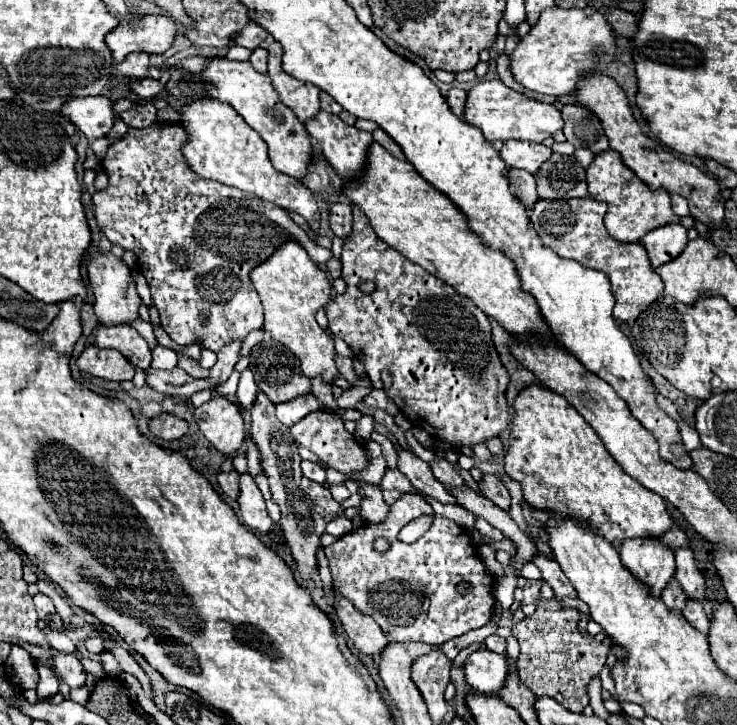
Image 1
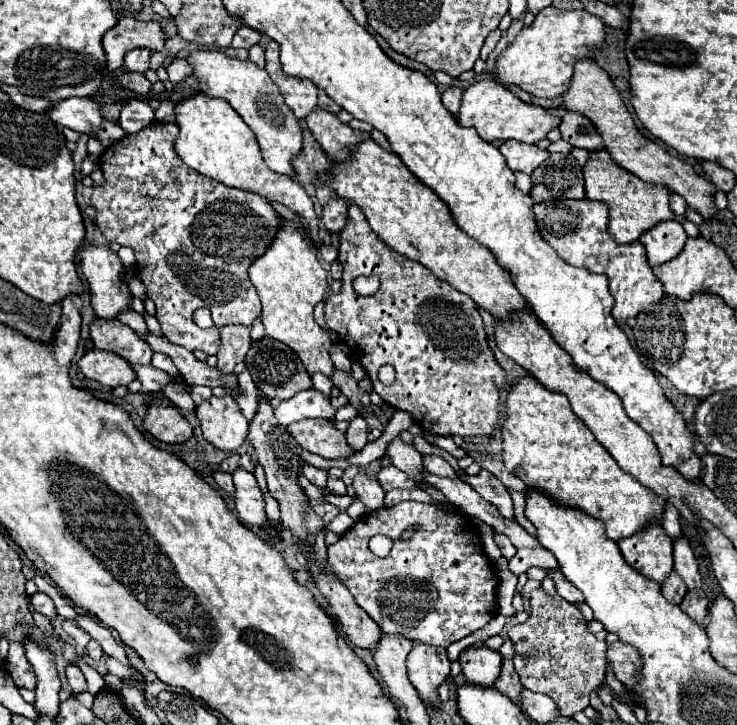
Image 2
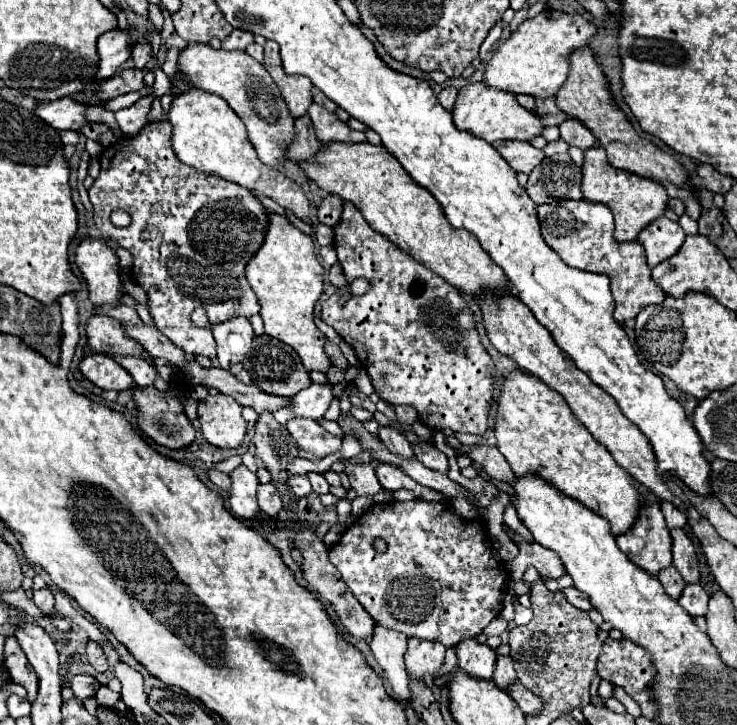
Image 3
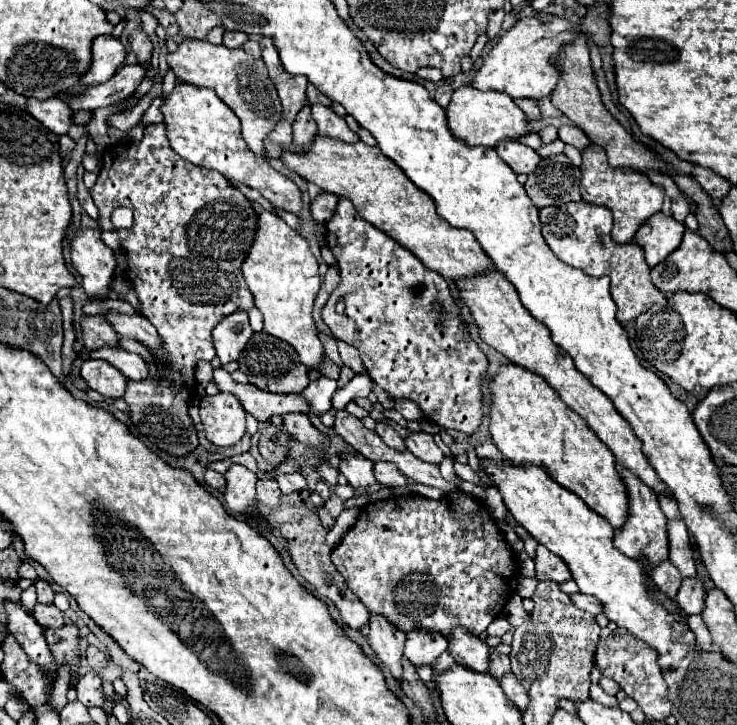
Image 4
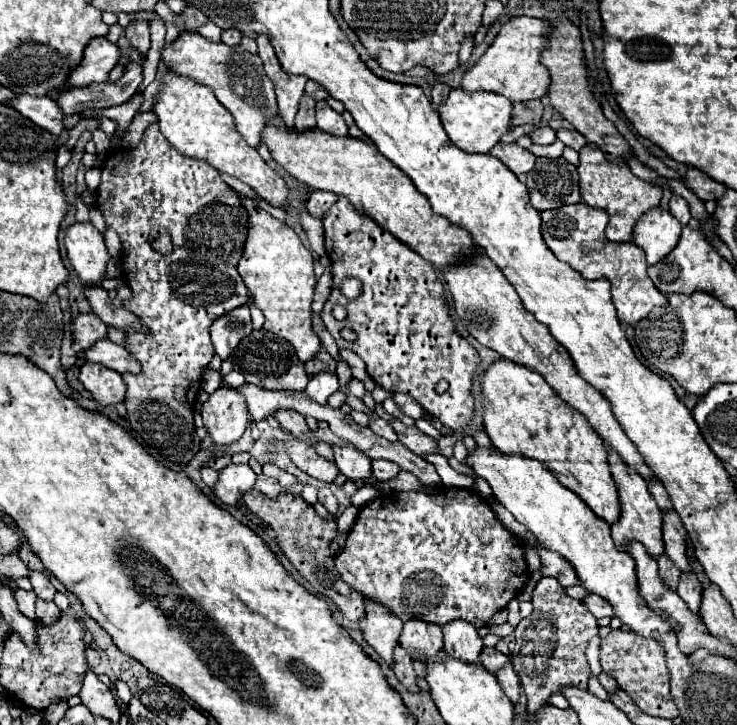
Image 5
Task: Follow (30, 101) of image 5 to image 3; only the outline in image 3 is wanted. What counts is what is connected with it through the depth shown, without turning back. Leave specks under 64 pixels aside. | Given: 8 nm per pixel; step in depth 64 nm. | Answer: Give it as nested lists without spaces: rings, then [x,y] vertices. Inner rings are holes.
[[[62,98],[54,102],[42,102],[36,106],[34,112],[56,130],[80,130],[84,128],[84,124],[88,124],[84,116],[86,108],[88,106],[82,102],[76,102],[72,98]]]

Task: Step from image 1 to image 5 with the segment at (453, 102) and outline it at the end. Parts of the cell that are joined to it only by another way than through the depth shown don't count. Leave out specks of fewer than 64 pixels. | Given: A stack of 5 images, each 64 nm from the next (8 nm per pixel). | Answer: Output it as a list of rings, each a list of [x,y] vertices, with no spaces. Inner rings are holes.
[[[434,82],[434,86],[432,86],[432,104],[438,108],[440,104],[444,104],[444,100],[446,100],[446,96],[450,94],[450,86],[448,84],[442,84],[442,82]]]

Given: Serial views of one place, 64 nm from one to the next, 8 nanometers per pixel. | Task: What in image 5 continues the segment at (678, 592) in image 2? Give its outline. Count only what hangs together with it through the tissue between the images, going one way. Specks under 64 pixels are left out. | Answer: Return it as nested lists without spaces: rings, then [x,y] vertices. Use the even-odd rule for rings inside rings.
[[[666,554],[658,558],[658,576],[666,584],[666,588],[676,590],[678,580],[680,580],[680,570],[678,570],[678,566]]]

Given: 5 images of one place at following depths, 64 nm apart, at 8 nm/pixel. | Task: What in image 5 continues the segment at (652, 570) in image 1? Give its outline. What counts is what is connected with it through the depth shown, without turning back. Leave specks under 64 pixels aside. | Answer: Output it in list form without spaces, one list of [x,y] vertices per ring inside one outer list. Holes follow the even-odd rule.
[[[608,448],[608,460],[610,460],[610,472],[618,484],[620,492],[620,502],[622,502],[622,514],[620,520],[612,526],[612,540],[618,550],[628,550],[630,542],[640,542],[644,544],[646,552],[652,558],[658,558],[664,554],[664,540],[662,540],[662,510],[656,506],[654,498],[648,492],[648,484],[642,476],[638,476],[634,470],[630,470],[620,456]]]

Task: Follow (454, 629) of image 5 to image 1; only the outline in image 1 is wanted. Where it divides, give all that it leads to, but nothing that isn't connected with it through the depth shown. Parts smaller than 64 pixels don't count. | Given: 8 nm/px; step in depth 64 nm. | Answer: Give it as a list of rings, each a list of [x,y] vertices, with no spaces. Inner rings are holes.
[[[476,650],[466,658],[464,664],[466,682],[480,694],[496,696],[506,684],[508,664],[500,654],[490,650]]]

